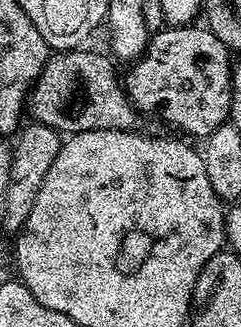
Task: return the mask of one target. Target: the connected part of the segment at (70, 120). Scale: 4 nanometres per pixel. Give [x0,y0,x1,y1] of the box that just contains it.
[27,48,139,135]

